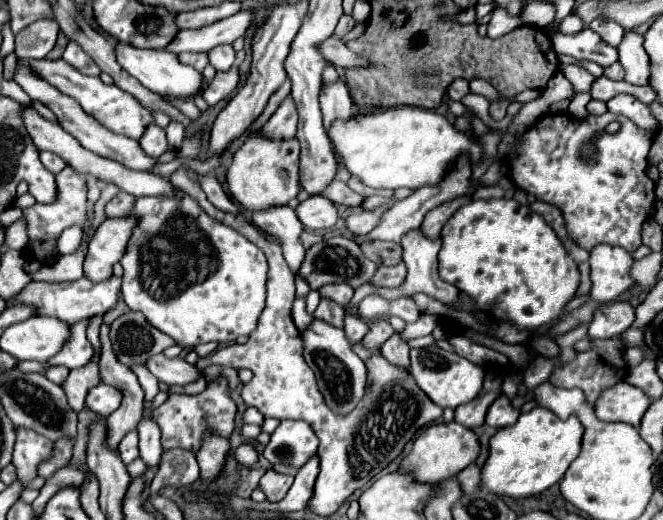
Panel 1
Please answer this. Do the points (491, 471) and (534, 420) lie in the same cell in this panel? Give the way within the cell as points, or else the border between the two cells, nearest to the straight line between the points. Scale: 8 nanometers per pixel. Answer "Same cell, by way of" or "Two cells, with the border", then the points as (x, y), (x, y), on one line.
Same cell, by way of (519, 440)

